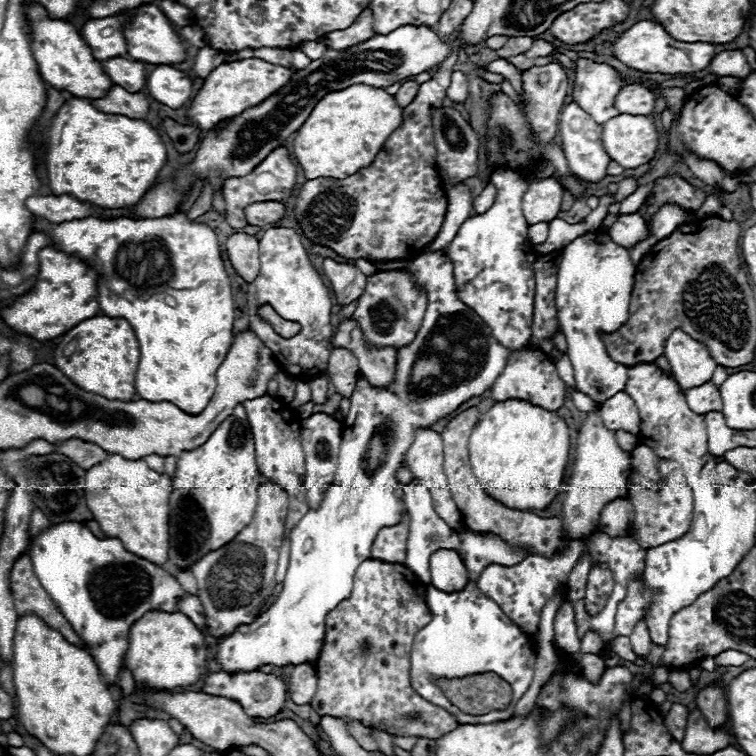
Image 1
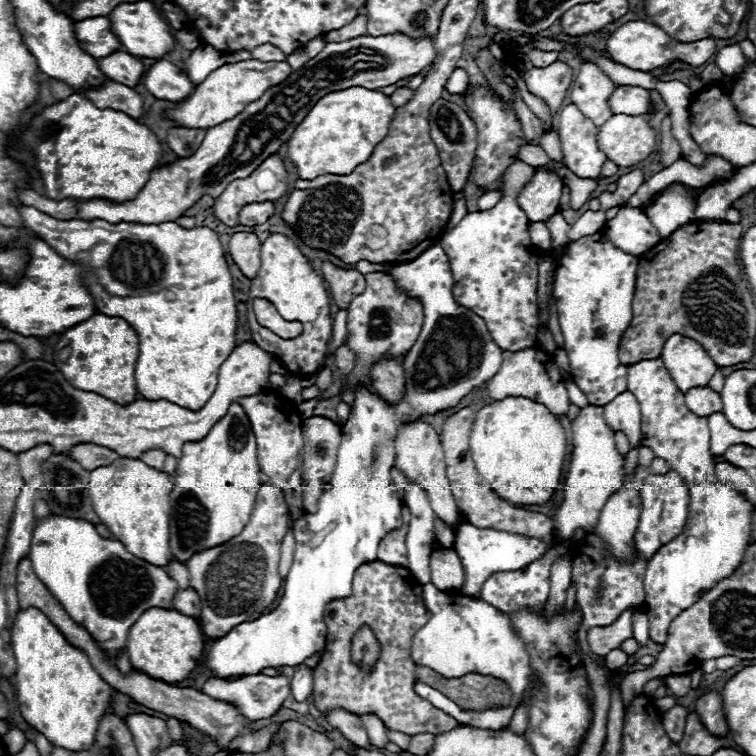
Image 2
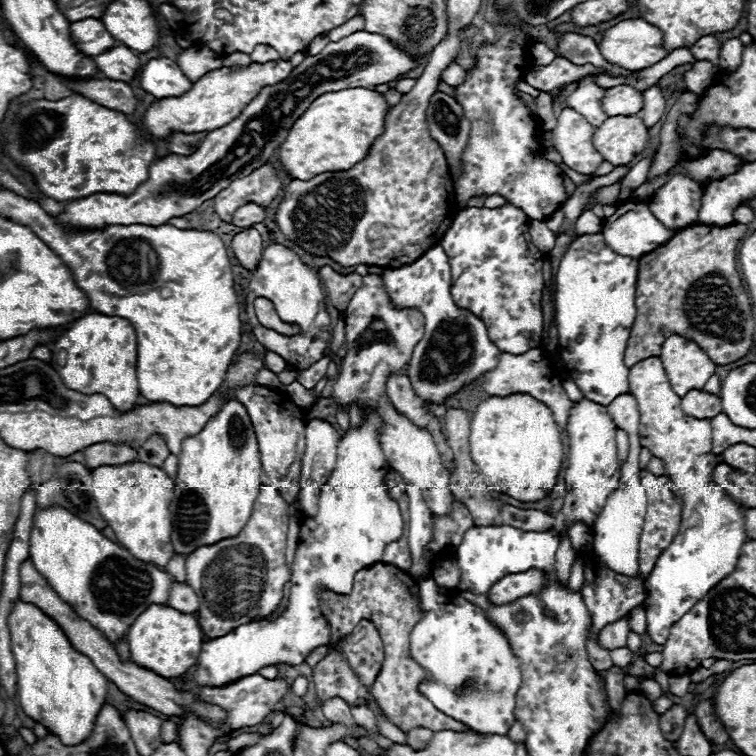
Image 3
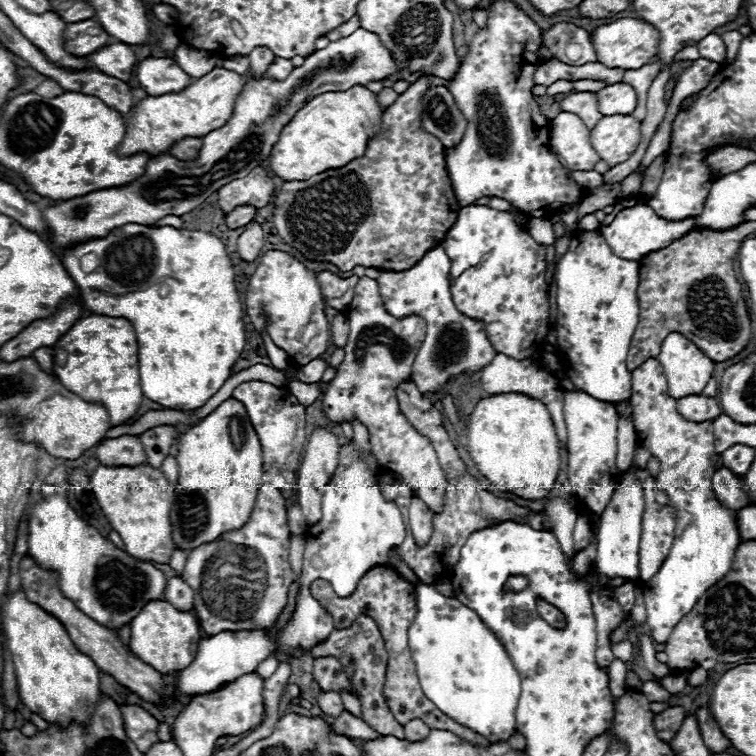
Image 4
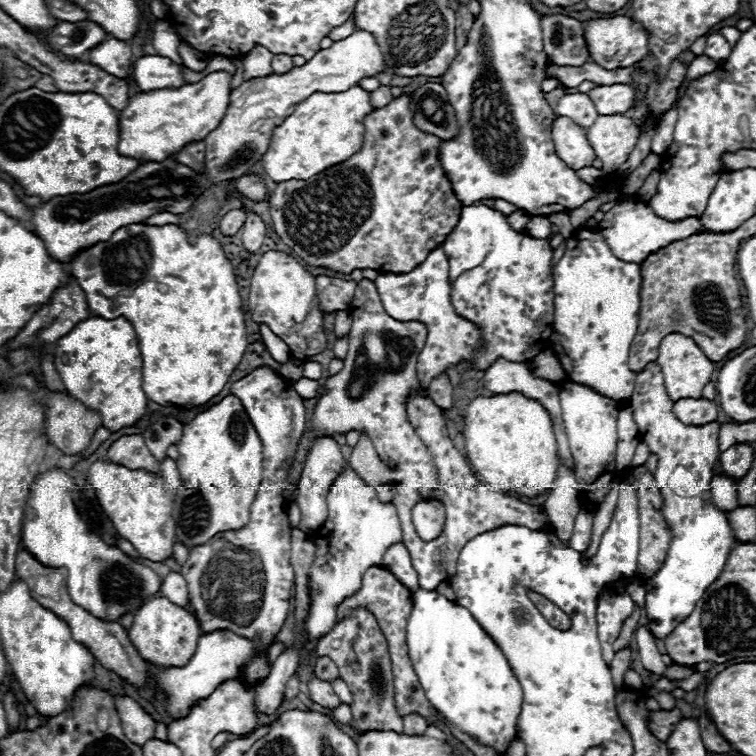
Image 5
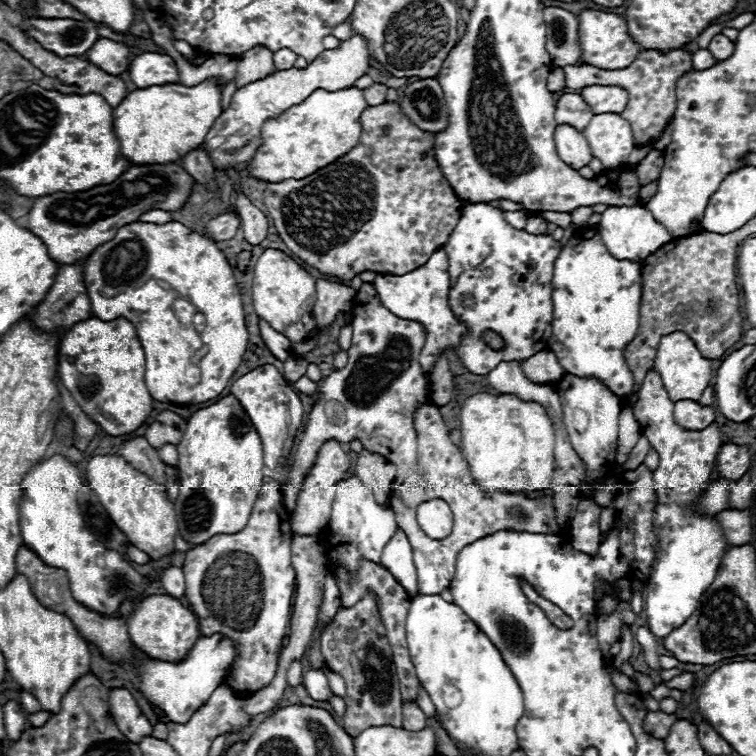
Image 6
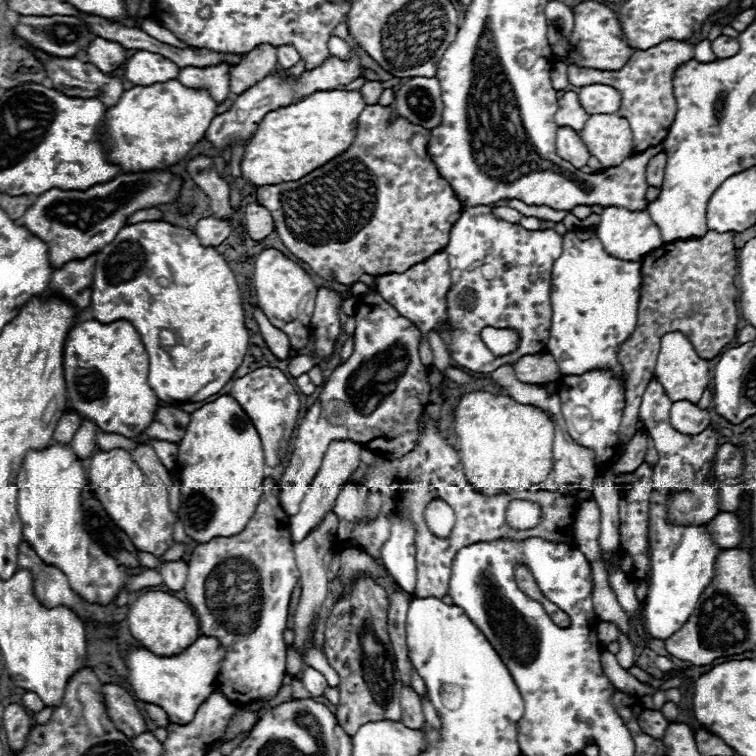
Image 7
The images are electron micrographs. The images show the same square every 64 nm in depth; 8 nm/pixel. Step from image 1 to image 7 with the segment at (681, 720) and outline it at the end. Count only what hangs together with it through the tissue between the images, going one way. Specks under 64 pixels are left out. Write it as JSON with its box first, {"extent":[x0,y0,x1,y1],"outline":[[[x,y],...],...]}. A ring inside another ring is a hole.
{"extent":[638,710,670,738],"outline":[[[644,710],[642,716],[638,718],[638,724],[642,732],[650,734],[652,738],[662,738],[666,734],[666,728],[670,726],[670,722],[658,710]]]}

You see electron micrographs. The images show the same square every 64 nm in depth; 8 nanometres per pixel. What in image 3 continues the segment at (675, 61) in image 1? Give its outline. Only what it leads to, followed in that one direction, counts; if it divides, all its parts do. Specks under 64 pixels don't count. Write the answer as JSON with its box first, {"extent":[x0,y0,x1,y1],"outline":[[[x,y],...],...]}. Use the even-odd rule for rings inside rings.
{"extent":[600,20,720,72],"outline":[[[622,20],[606,30],[600,52],[608,62],[634,72],[644,70],[670,54],[664,48],[662,30],[644,20]],[[704,36],[700,38],[696,44],[690,46],[690,52],[694,56],[694,60],[708,60],[708,62],[718,62],[718,54],[720,54],[720,42],[714,36]]]}

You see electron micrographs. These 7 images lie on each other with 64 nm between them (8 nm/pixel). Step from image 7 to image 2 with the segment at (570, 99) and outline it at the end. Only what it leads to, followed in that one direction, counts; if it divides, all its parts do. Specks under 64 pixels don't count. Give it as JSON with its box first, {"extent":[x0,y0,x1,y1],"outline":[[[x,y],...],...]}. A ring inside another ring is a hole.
{"extent":[572,62,616,126],"outline":[[[582,62],[578,76],[572,82],[572,104],[580,108],[582,114],[590,116],[594,124],[602,126],[614,112],[610,110],[610,92],[616,84],[592,62]]]}

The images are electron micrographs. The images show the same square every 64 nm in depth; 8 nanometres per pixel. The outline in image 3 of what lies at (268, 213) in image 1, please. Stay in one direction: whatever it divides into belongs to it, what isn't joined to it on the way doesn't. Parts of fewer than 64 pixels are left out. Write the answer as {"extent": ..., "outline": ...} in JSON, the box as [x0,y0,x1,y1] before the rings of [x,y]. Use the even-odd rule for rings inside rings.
{"extent":[234,204,266,228],"outline":[[[244,204],[242,208],[238,208],[238,212],[234,212],[234,226],[242,226],[242,228],[248,228],[248,226],[254,226],[258,222],[262,222],[266,216],[266,208],[264,206],[258,206],[258,204]]]}

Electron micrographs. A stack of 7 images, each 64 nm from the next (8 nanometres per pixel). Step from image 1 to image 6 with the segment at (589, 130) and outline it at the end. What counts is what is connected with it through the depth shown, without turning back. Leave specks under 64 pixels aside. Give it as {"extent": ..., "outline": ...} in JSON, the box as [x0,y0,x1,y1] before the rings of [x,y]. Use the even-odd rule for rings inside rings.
{"extent":[554,124,592,170],"outline":[[[558,124],[554,132],[554,142],[556,142],[556,152],[558,156],[572,166],[574,170],[580,170],[582,166],[588,166],[592,156],[592,150],[580,130],[568,124]]]}

